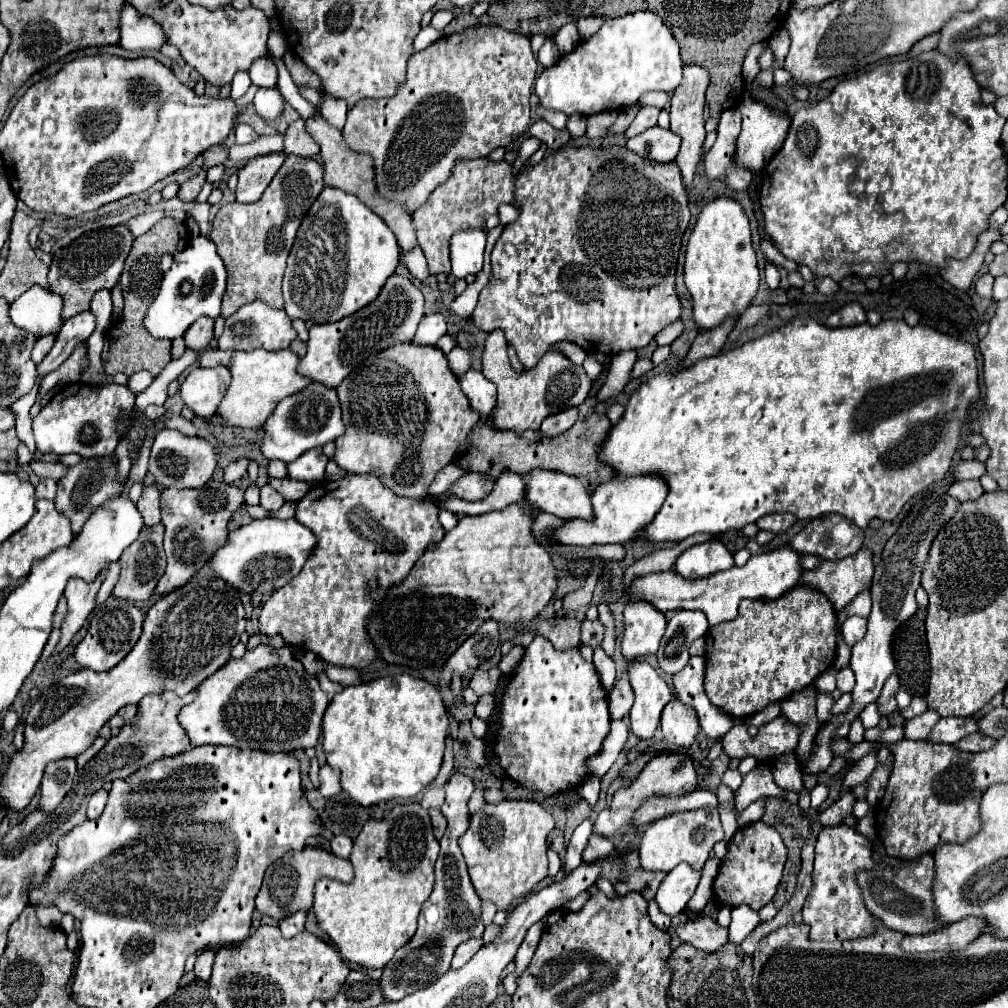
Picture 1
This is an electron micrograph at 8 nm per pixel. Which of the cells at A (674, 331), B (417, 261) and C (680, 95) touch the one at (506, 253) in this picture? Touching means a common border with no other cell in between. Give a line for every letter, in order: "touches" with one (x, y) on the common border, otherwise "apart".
A: touches (665, 327)
B: apart
C: touches (681, 176)

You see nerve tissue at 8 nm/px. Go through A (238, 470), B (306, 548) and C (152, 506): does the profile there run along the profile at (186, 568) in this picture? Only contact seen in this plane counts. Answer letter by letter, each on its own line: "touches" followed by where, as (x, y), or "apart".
A: touches (228, 483)
B: touches (220, 548)
C: touches (160, 506)

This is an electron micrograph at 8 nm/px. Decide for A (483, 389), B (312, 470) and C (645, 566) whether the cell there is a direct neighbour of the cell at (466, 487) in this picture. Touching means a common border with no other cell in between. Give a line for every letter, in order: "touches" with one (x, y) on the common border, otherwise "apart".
A: apart
B: apart
C: apart

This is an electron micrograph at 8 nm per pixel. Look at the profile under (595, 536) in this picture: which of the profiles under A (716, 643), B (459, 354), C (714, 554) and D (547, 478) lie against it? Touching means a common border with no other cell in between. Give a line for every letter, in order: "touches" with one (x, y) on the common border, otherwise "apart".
A: apart
B: apart
C: apart
D: touches (581, 517)

